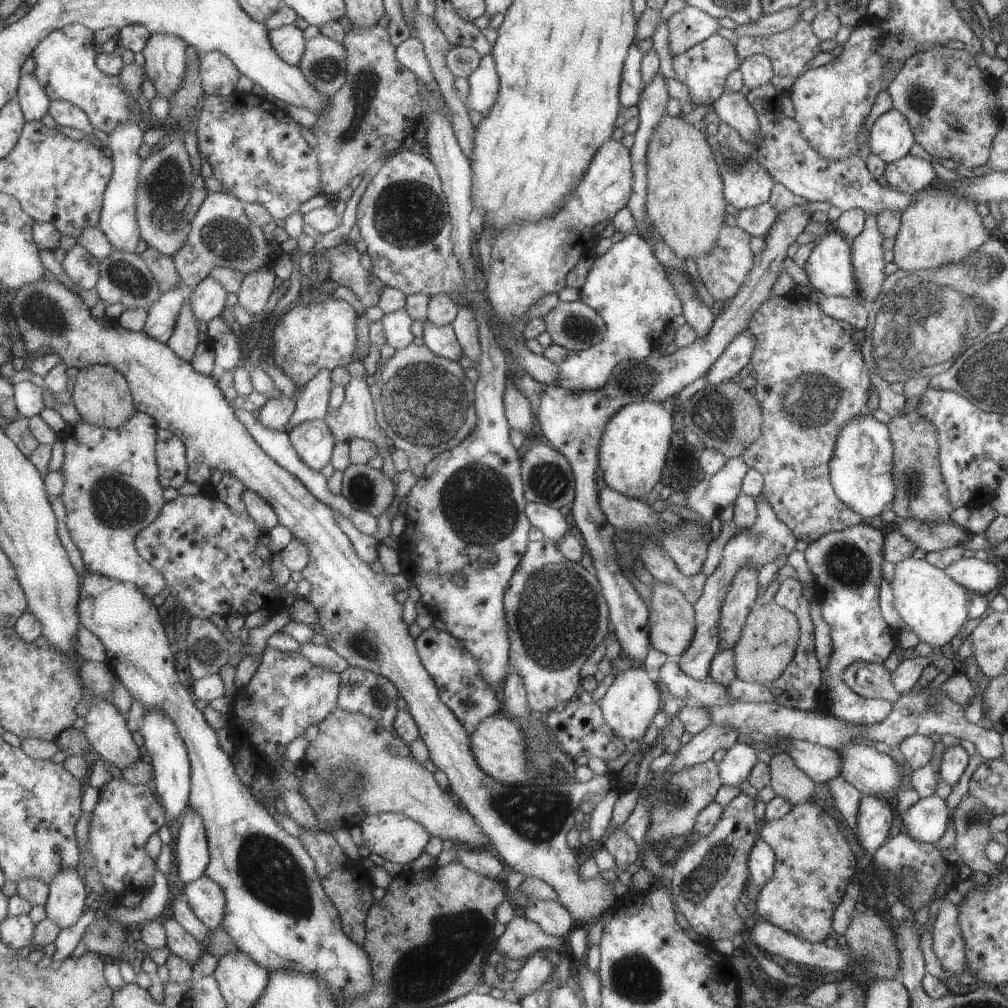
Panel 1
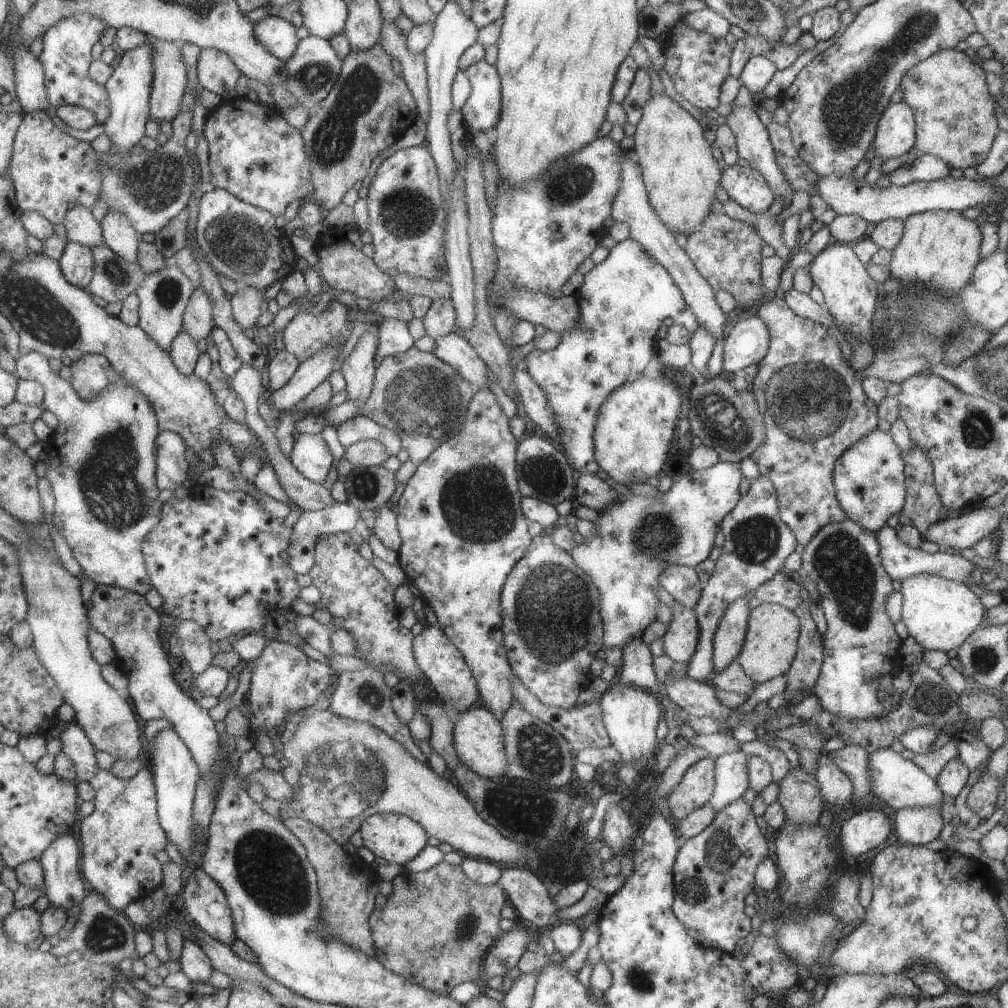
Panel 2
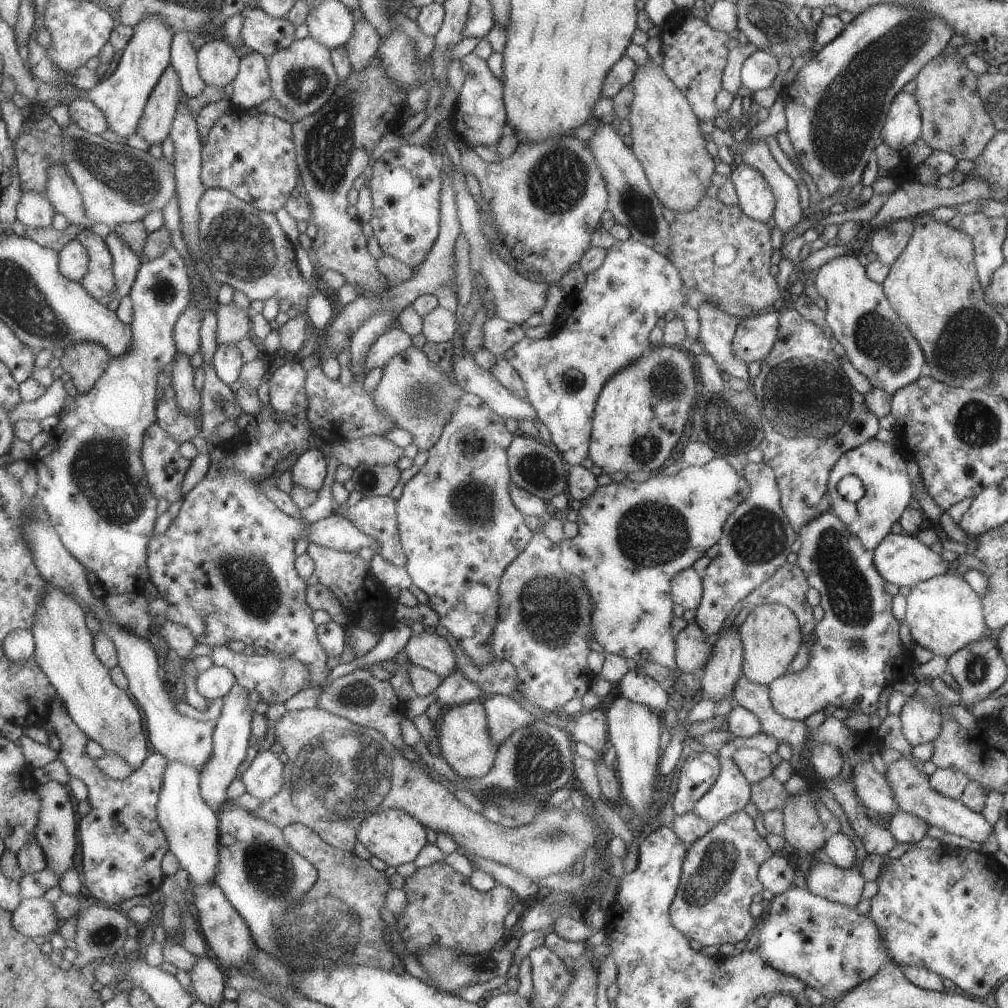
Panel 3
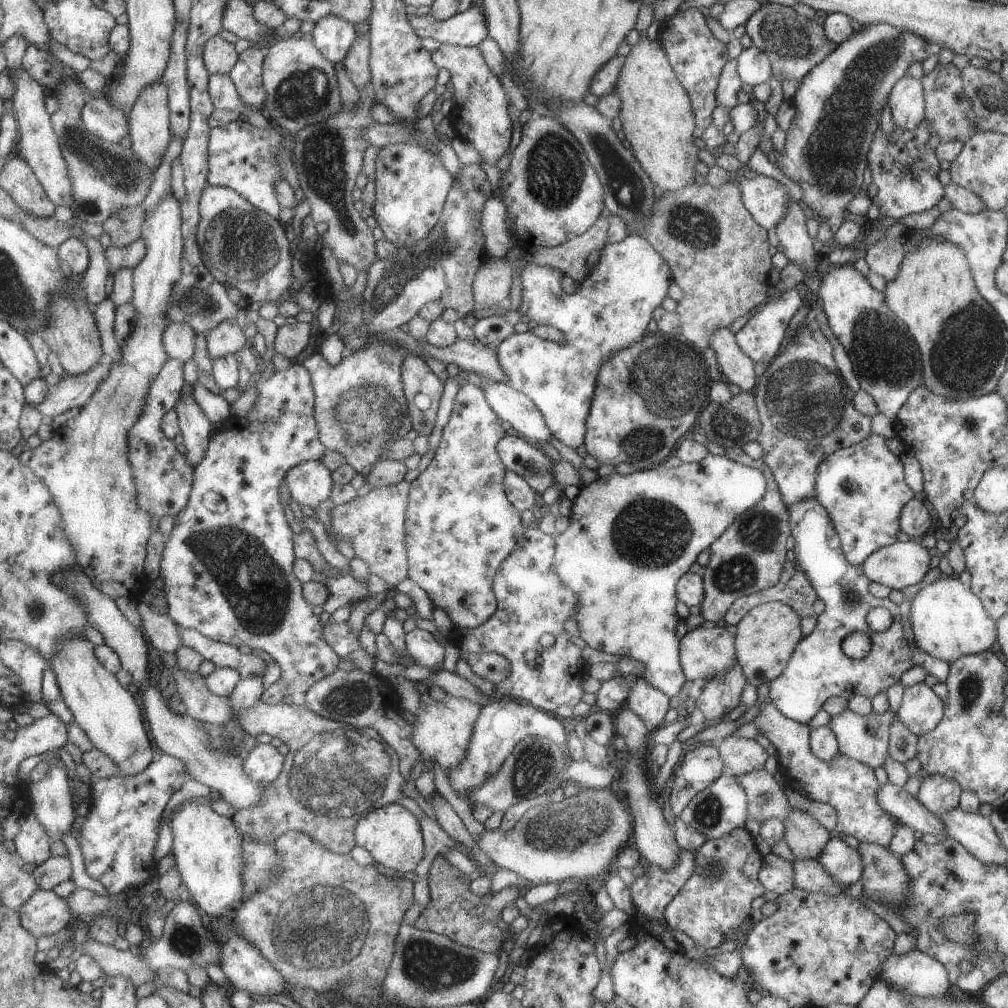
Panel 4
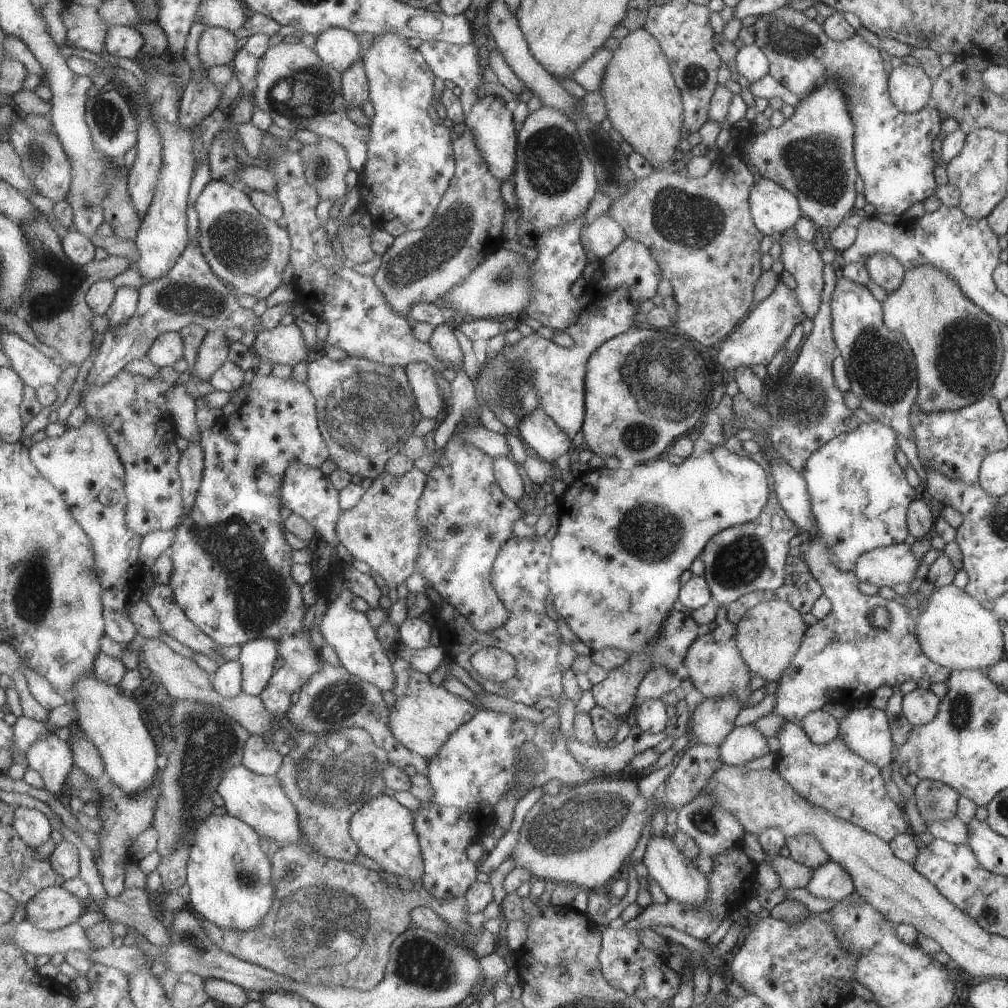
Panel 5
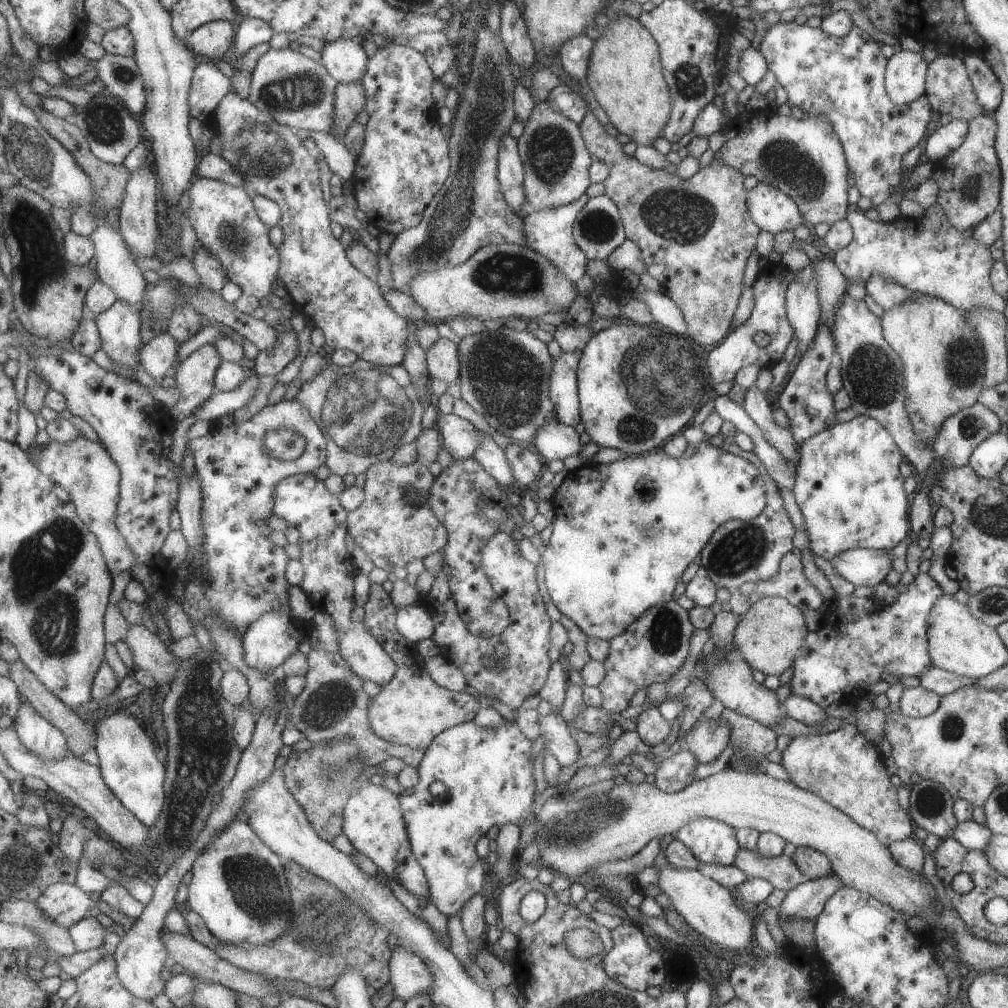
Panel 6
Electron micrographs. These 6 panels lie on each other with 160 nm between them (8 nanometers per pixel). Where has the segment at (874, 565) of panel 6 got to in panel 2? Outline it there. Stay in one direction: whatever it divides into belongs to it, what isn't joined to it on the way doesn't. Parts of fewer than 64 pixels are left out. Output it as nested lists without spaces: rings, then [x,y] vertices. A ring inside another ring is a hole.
[[[883,525],[875,534],[877,542],[879,543],[879,556],[881,557],[881,564],[885,572],[890,576],[891,580],[906,579],[908,576],[925,573],[940,576],[941,578],[965,583],[966,581],[977,581],[977,575],[980,572],[970,560],[961,557],[961,555],[950,555],[939,550],[933,554],[925,554],[919,548],[913,549],[902,543],[897,538],[897,533],[893,527]]]

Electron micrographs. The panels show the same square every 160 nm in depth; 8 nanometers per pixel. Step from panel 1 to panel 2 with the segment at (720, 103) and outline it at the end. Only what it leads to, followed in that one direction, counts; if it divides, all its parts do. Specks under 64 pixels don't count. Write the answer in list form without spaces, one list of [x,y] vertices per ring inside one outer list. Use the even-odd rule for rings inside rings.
[[[731,105],[733,106],[725,117],[725,124],[736,138],[738,157],[747,160],[749,167],[761,173],[774,196],[791,195],[793,190],[776,165],[765,125],[751,107]]]

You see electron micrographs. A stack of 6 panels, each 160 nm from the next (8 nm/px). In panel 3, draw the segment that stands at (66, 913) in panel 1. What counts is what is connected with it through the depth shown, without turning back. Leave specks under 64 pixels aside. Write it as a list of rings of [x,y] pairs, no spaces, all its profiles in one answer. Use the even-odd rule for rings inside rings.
[[[50,780],[41,785],[42,811],[41,824],[38,826],[38,844],[44,850],[48,858],[48,868],[54,870],[59,878],[74,868],[77,846],[80,844],[81,822],[77,820],[76,801],[74,800],[69,786],[59,781]]]

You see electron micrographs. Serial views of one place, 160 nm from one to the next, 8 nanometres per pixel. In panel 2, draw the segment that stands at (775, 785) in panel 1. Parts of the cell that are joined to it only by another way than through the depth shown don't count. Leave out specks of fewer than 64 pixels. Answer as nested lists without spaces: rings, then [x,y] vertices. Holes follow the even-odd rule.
[[[801,766],[789,767],[777,784],[779,794],[776,801],[783,808],[787,821],[798,825],[818,822],[823,798],[814,773],[805,772]]]

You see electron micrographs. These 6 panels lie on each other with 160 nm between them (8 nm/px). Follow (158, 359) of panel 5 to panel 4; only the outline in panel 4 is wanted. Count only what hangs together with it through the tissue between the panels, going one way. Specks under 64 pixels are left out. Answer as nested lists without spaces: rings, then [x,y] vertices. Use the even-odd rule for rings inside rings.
[[[187,323],[170,324],[164,334],[165,348],[170,358],[183,362],[193,360],[196,353],[198,332]]]

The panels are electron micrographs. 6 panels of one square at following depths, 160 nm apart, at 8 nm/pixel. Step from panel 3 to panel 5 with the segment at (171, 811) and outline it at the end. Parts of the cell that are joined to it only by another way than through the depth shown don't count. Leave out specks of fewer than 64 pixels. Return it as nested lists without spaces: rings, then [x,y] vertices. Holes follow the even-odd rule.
[[[215,811],[198,824],[197,838],[191,847],[188,886],[191,890],[190,904],[203,919],[224,929],[255,929],[271,912],[275,901],[276,888],[272,874],[272,859],[264,851],[260,834],[249,823],[227,811]]]

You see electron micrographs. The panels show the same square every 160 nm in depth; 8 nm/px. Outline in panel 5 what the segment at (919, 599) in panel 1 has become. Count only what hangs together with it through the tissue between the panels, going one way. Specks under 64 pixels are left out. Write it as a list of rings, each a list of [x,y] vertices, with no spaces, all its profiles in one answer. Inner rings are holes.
[[[952,583],[934,588],[925,602],[925,610],[915,618],[916,637],[923,651],[923,654],[929,660],[936,662],[949,671],[974,669],[993,666],[1003,654],[1002,632],[994,614],[987,610],[973,598],[970,597],[963,589],[954,586]]]

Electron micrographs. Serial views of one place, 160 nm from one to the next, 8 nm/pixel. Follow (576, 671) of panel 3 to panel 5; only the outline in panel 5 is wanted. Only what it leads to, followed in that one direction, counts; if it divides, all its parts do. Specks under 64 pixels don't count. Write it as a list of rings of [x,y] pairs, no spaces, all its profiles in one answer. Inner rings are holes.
[[[534,535],[529,538],[511,537],[501,545],[490,570],[491,586],[508,611],[508,617],[500,627],[490,631],[478,631],[465,618],[461,618],[451,605],[442,601],[439,612],[439,624],[443,626],[443,630],[447,630],[447,634],[451,634],[451,644],[445,648],[447,658],[466,670],[483,691],[523,703],[528,707],[533,707],[540,698],[551,698],[558,702],[567,698],[561,687],[561,674],[565,669],[555,659],[560,645],[557,624],[545,611],[551,600],[547,580],[550,550],[550,539],[545,535]],[[487,647],[508,652],[515,659],[516,674],[500,683],[479,676],[471,666],[470,656]]]

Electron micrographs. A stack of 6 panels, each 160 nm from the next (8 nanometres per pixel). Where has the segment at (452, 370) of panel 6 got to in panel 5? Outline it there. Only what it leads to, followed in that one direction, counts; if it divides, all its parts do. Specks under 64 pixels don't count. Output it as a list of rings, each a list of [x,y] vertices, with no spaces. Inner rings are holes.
[[[445,323],[435,325],[428,343],[438,361],[441,361],[446,368],[450,367],[453,370],[461,368],[461,350],[451,327]]]

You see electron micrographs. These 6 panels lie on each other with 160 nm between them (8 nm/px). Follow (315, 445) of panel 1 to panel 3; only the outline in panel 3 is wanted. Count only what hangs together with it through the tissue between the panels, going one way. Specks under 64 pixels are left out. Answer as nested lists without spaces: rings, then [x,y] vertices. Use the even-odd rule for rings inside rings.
[[[313,447],[301,453],[292,468],[292,480],[311,490],[321,490],[325,484],[326,454]]]

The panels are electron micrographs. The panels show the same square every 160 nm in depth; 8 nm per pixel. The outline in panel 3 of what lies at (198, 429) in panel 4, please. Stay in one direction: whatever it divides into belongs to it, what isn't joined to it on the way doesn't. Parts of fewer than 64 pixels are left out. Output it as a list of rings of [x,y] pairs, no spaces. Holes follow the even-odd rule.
[[[187,353],[177,354],[170,369],[174,376],[174,387],[179,404],[187,414],[201,417],[202,393],[195,384],[196,367],[191,364],[191,355]]]

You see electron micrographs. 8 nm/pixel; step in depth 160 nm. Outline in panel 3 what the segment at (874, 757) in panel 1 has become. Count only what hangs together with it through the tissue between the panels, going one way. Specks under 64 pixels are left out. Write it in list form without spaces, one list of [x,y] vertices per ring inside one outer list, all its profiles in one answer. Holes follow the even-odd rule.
[[[901,756],[898,760],[888,765],[885,764],[884,777],[892,790],[893,800],[898,804],[898,810],[918,816],[928,826],[936,826],[942,828],[946,833],[963,836],[971,842],[977,842],[980,846],[982,842],[985,842],[986,836],[993,832],[993,827],[983,819],[981,813],[969,810],[961,804],[959,799],[936,793],[928,783],[928,776],[923,771],[919,771],[912,761],[905,757]]]

